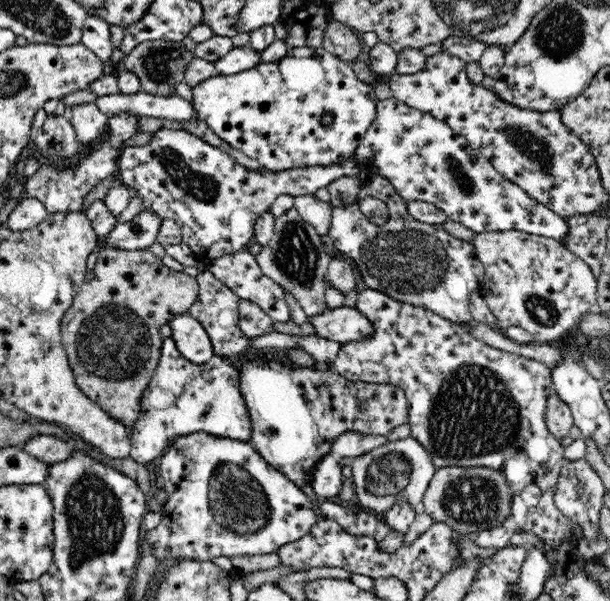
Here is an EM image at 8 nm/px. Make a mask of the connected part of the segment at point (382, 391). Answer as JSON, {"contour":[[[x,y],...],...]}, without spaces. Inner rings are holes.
{"contour":[[[265,357],[244,360],[238,368],[240,390],[252,420],[250,443],[270,465],[302,487],[310,500],[320,506],[322,517],[333,520],[352,536],[374,537],[379,525],[376,515],[358,509],[355,502],[343,505],[320,498],[310,489],[309,473],[342,432],[354,430],[385,436],[392,428],[407,423],[409,403],[405,393],[395,385],[353,382],[332,369],[298,369],[294,365],[290,368]],[[361,399],[368,403],[367,412],[358,406]]]}

